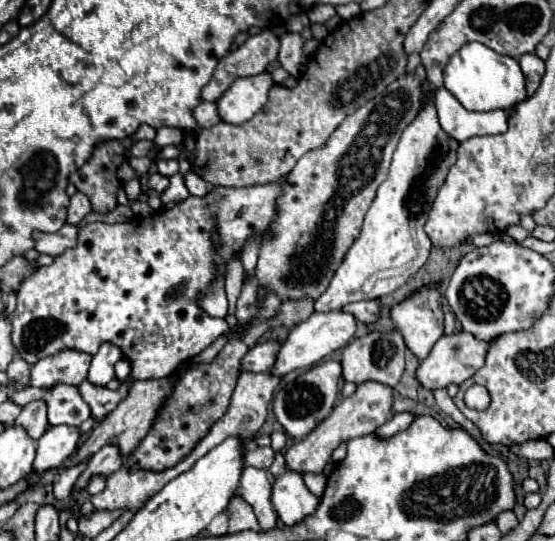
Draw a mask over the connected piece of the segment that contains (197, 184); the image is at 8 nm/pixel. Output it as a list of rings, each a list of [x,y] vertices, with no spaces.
[[[187,172],[185,174],[185,184],[187,184],[187,190],[191,196],[205,196],[207,194],[207,182],[203,178],[199,178],[197,174],[193,172]]]

